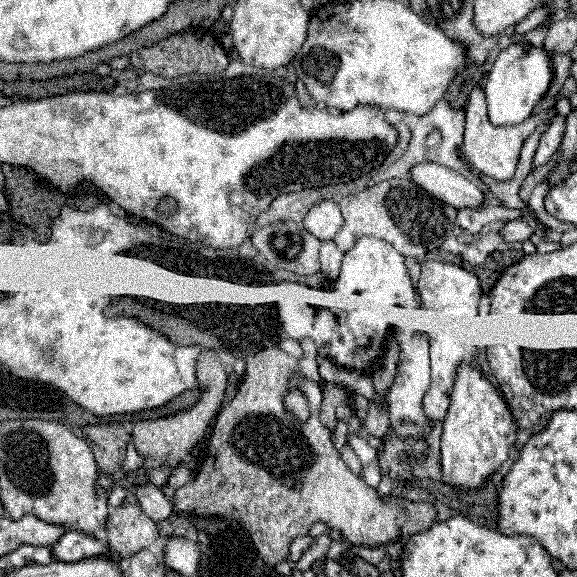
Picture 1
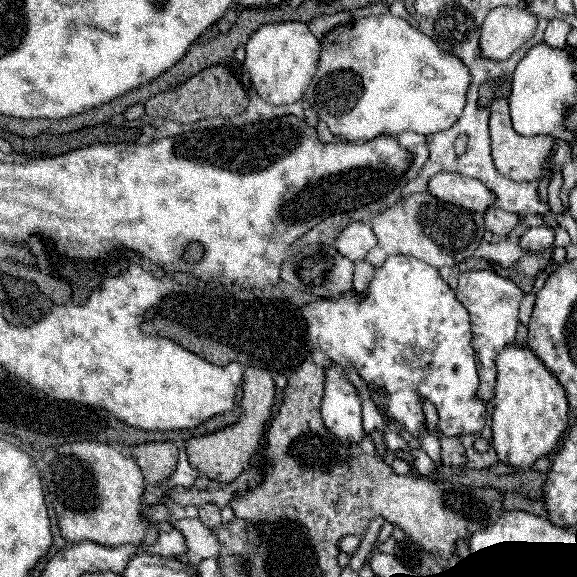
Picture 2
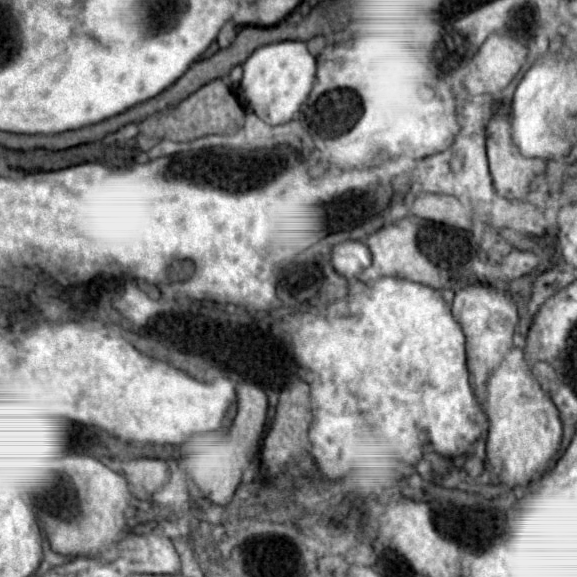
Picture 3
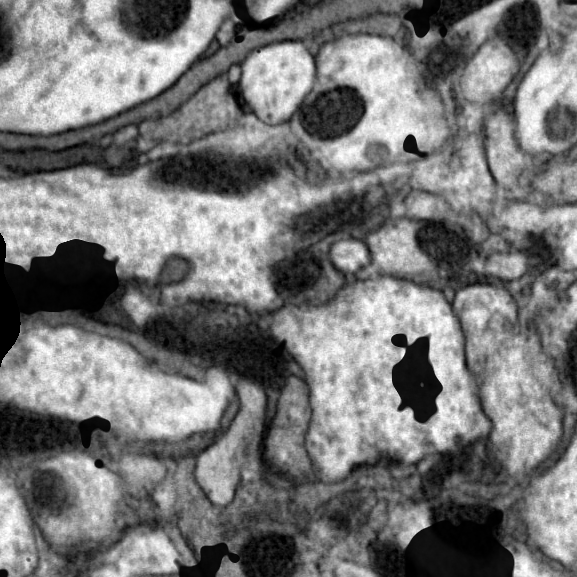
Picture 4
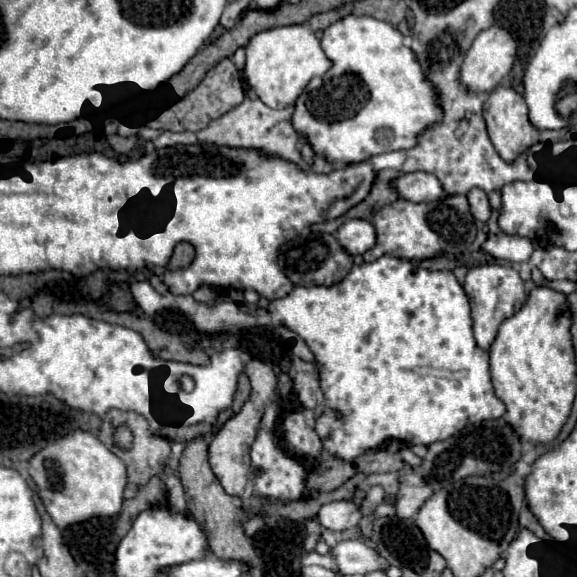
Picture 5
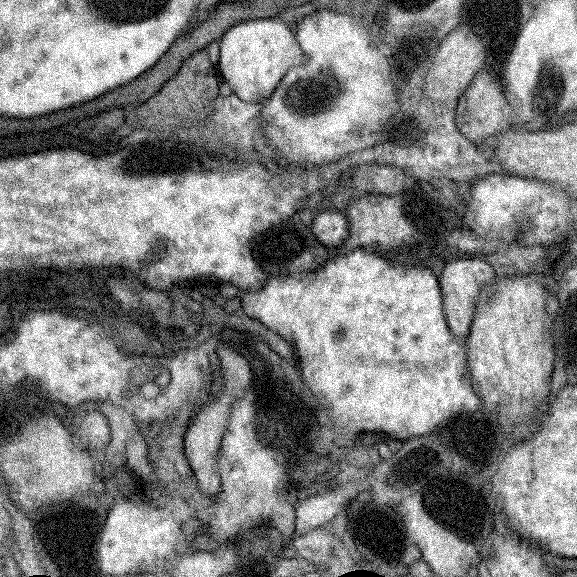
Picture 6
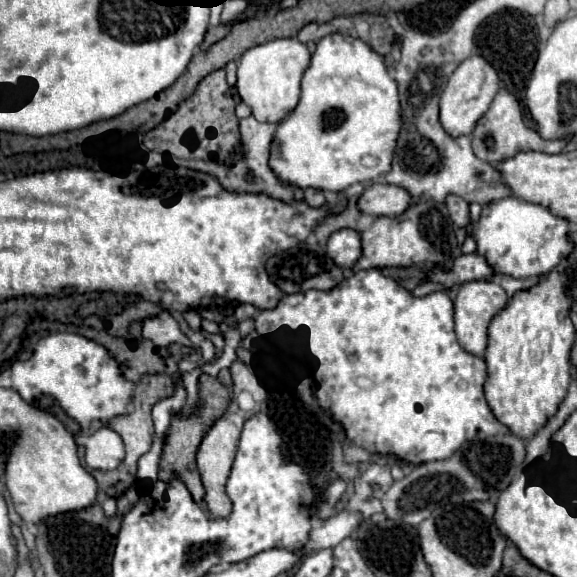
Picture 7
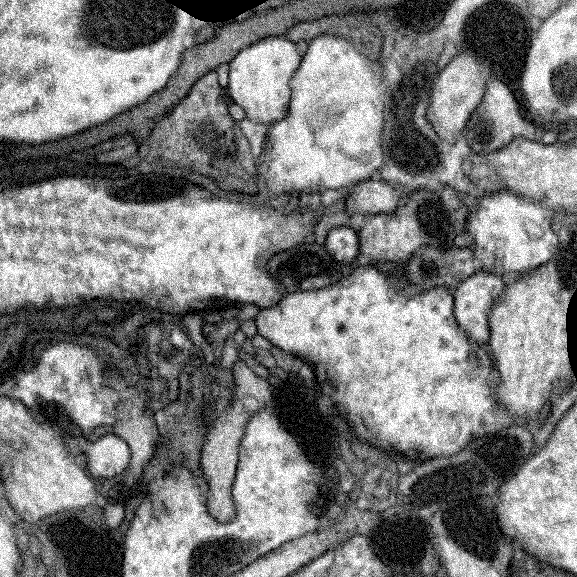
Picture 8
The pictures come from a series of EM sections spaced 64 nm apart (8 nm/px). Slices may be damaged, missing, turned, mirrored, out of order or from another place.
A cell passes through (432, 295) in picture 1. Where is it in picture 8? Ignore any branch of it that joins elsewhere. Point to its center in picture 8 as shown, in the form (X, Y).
(473, 298)

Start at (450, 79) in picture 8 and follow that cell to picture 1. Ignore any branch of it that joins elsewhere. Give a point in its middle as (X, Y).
(497, 6)

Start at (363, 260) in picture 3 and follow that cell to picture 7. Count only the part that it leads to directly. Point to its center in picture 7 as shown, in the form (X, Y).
(344, 246)

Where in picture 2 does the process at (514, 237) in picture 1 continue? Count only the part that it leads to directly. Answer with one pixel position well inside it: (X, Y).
(536, 239)

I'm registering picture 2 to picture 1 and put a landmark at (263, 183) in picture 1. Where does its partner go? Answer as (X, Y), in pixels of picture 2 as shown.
(293, 216)

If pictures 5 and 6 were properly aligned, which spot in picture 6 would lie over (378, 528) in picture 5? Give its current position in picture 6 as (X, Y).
(353, 522)

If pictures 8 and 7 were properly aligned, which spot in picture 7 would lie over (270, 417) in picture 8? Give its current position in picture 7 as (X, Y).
(266, 416)

